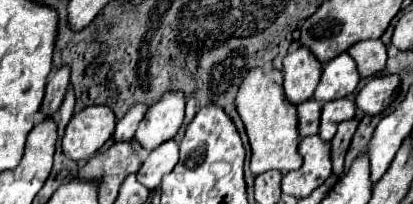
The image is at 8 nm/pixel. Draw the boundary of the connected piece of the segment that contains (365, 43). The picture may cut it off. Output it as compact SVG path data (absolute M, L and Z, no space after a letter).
M361 40L353 44L347 54L357 62L357 70L361 78L371 78L373 74L381 72L387 62L385 44L381 40Z

